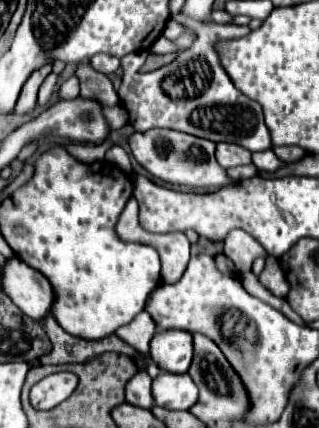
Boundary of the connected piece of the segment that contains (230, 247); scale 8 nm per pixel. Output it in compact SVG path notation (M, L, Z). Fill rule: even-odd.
M232 230L224 240L224 254L234 262L238 274L244 274L252 268L256 258L266 258L266 250L246 232Z

